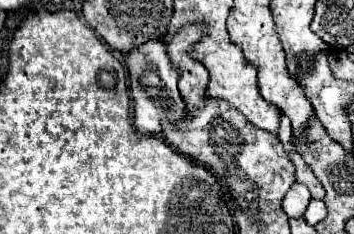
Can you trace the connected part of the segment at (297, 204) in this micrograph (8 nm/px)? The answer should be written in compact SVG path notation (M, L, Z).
M293 185L283 199L283 209L289 217L303 217L309 205L309 191L303 185Z

